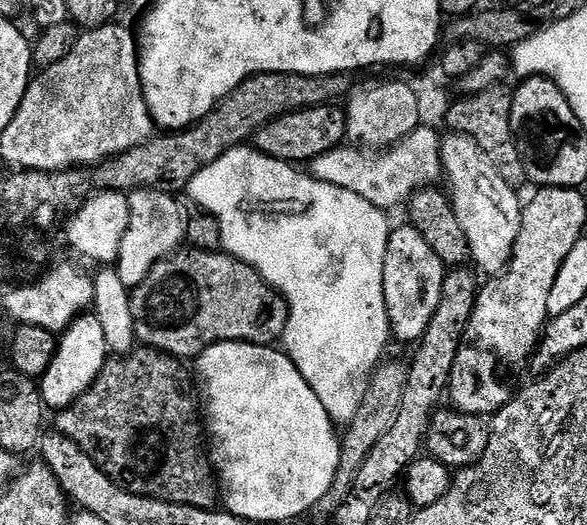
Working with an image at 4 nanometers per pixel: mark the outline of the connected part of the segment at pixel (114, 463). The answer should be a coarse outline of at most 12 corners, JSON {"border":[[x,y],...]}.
{"border":[[148,346],[56,413],[128,492],[216,509],[194,373]]}

